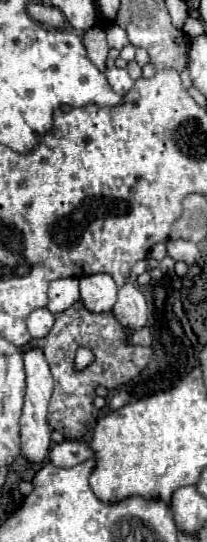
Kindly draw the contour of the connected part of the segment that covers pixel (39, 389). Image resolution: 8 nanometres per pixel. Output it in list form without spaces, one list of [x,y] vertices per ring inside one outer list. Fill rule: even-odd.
[[[32,349],[24,353],[24,365],[26,365],[26,397],[24,397],[24,409],[22,409],[22,417],[20,417],[20,441],[22,441],[22,455],[32,461],[32,463],[40,463],[44,461],[44,457],[48,455],[52,441],[51,434],[53,429],[47,420],[47,408],[52,395],[52,375],[48,369],[48,363],[44,359],[44,353],[40,349]]]

